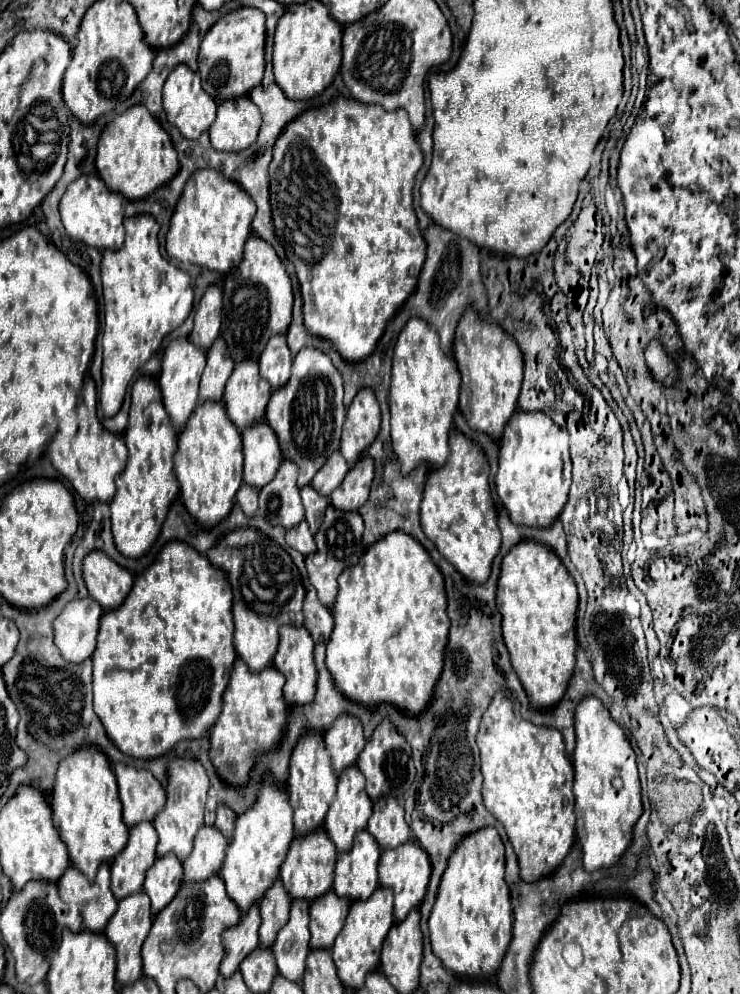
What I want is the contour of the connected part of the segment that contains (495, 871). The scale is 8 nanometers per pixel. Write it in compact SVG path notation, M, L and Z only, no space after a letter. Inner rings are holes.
M494 827L470 833L450 857L428 927L432 951L446 969L468 977L498 973L512 941L512 905L504 879L504 845Z

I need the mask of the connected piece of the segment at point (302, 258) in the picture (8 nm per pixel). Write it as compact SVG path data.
M336 97L324 107L314 107L302 113L298 121L292 121L284 129L282 137L274 145L274 159L270 163L270 205L272 205L276 237L282 243L286 257L296 265L296 275L300 281L302 297L304 297L304 325L310 333L332 341L346 363L364 361L374 351L376 343L384 335L384 329L390 317L398 313L398 309L408 301L408 297L416 289L418 275L426 261L426 241L422 237L422 231L418 227L418 221L412 209L412 187L414 187L414 177L418 169L422 167L422 163L424 163L424 155L406 113L402 113L400 109L386 111L380 105L362 105L360 101L346 99L346 97Z

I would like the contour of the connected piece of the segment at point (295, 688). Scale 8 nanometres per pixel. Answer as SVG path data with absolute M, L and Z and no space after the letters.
M282 627L274 667L286 677L284 699L288 705L306 705L316 695L314 641L304 627Z

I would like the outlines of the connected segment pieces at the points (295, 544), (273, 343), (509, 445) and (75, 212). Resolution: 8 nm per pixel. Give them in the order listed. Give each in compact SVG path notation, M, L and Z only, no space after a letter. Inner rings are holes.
M302 521L300 525L296 525L296 527L292 527L292 529L286 531L286 543L288 543L292 549L296 549L298 553L302 553L302 555L310 555L310 553L314 553L314 549L316 549L314 535L310 533L306 521Z
M278 335L272 337L266 345L266 349L262 351L260 359L260 375L262 379L266 379L272 389L280 389L288 383L290 379L290 367L292 367L292 353L286 345L286 337Z
M516 411L500 441L500 469L496 489L514 525L548 529L562 513L572 483L568 433L546 413Z
M86 175L78 177L70 189L66 189L62 201L60 201L60 215L66 233L90 247L96 249L118 249L124 243L124 209L122 209L124 197L118 193L112 193L104 181L98 175Z

